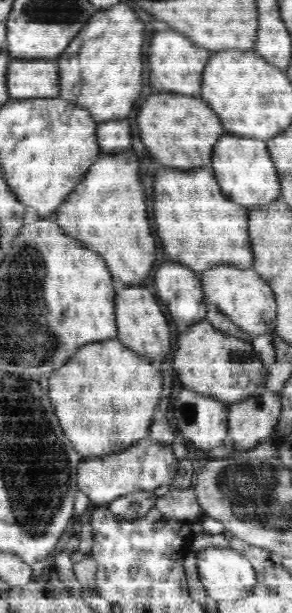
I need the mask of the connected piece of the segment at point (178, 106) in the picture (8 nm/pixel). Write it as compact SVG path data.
M170 93L150 95L140 107L136 125L154 159L162 165L168 165L168 169L175 170L211 168L216 141L226 133L218 115L204 101L195 96L184 97Z

